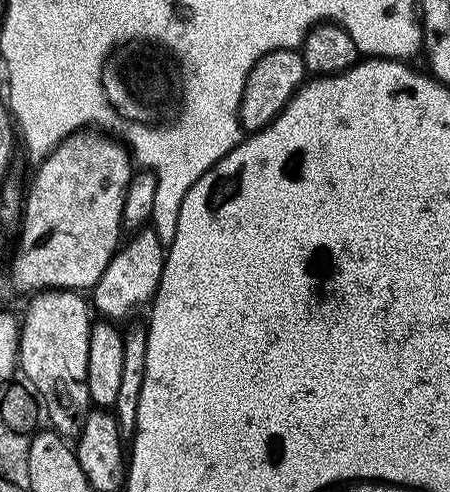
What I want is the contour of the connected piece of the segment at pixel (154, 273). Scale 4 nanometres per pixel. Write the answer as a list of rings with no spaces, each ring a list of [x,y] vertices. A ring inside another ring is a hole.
[[[140,229],[130,236],[131,240],[124,242],[119,250],[115,252],[115,256],[109,261],[109,265],[105,269],[105,273],[101,273],[101,277],[97,281],[97,285],[93,288],[95,295],[95,303],[93,299],[93,307],[96,312],[99,311],[104,320],[120,321],[119,319],[130,320],[138,307],[146,308],[148,304],[155,298],[155,290],[159,288],[161,281],[161,273],[163,272],[163,260],[165,258],[165,245],[159,239],[159,232],[155,229]]]

